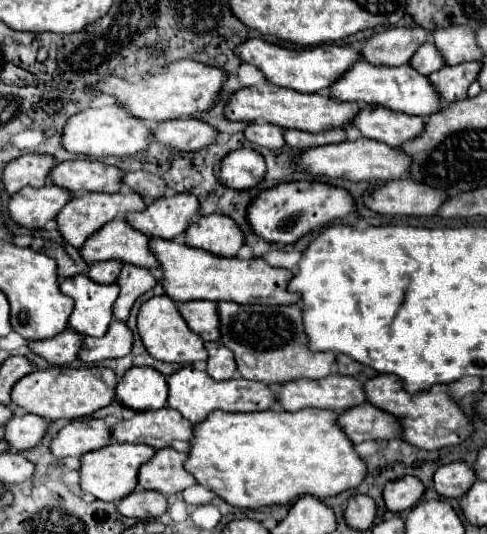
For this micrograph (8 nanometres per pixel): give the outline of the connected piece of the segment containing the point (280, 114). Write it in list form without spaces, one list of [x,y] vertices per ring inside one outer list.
[[[256,84],[236,90],[224,106],[224,118],[230,122],[270,122],[280,128],[296,128],[308,132],[322,132],[330,126],[346,126],[356,116],[358,104],[340,104],[326,94],[300,94],[274,84]]]

